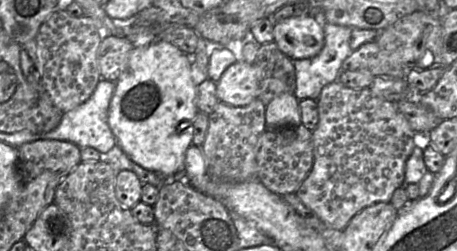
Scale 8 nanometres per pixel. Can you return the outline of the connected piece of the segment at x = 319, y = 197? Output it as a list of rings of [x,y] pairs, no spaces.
[[[337,82],[326,85],[317,99],[319,121],[317,127],[312,131],[313,141],[313,167],[295,192],[299,200],[312,210],[326,227],[344,231],[351,219],[364,208],[380,202],[390,202],[396,189],[405,186],[405,164],[418,142],[425,141],[426,135],[418,135],[410,126],[407,119],[400,113],[396,102],[384,100],[374,96],[368,88],[350,89]]]

